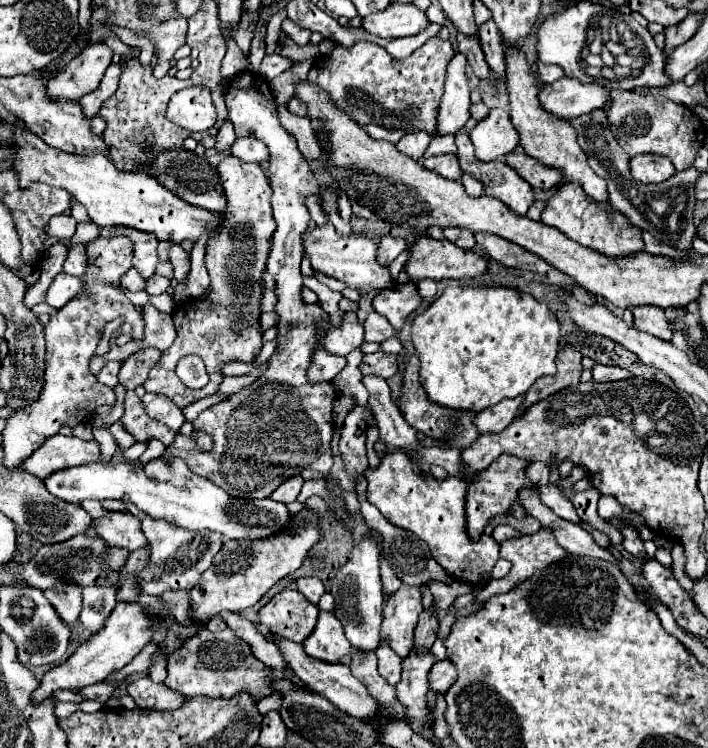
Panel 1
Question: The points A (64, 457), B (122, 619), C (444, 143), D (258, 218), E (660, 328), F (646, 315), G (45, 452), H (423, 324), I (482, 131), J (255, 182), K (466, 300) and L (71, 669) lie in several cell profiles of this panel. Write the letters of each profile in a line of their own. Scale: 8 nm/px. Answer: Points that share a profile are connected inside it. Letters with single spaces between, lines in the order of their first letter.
A G
B L
C
D J
E F
H K
I

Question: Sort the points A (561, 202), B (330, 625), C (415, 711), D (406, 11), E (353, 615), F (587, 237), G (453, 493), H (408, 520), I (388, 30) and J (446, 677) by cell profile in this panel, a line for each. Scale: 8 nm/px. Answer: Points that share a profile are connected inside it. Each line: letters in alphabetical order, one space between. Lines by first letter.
A F
B
C
D I
E
G H
J

